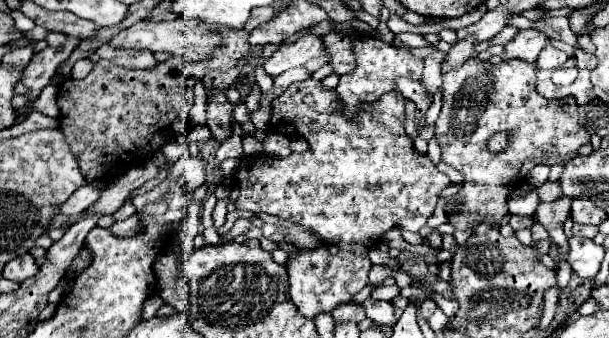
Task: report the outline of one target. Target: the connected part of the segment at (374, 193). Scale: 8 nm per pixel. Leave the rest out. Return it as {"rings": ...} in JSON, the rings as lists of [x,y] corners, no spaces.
{"rings":[[[307,79],[307,81],[301,81],[301,83],[293,83],[279,99],[272,101],[271,108],[273,112],[271,114],[271,124],[275,128],[273,131],[278,134],[297,136],[305,139],[305,141],[311,145],[311,151],[307,151],[307,153],[295,153],[295,155],[291,155],[291,157],[287,157],[287,159],[275,159],[275,157],[267,157],[267,155],[243,159],[241,169],[243,169],[245,177],[249,177],[249,179],[245,179],[247,185],[241,187],[241,195],[239,195],[239,199],[235,201],[235,205],[237,205],[237,209],[245,209],[245,211],[253,211],[253,213],[271,213],[271,215],[277,215],[277,217],[281,217],[281,219],[301,223],[301,225],[305,225],[307,229],[311,229],[313,233],[321,235],[321,239],[323,239],[325,245],[337,245],[337,247],[341,249],[337,255],[329,255],[327,249],[315,249],[315,251],[307,251],[307,253],[299,253],[299,255],[297,255],[297,253],[291,253],[291,259],[293,259],[293,261],[289,263],[289,285],[291,285],[291,287],[289,287],[289,293],[291,293],[291,301],[297,305],[297,309],[299,309],[299,313],[301,313],[303,317],[315,319],[319,313],[331,313],[337,305],[341,305],[341,303],[345,303],[345,301],[351,301],[351,297],[367,285],[367,275],[369,275],[369,269],[371,269],[371,261],[369,261],[367,253],[369,253],[369,249],[383,237],[385,231],[389,231],[391,227],[401,227],[401,229],[407,229],[407,231],[415,231],[415,233],[417,233],[417,231],[427,223],[427,219],[433,215],[433,209],[435,209],[435,205],[437,205],[437,193],[449,185],[449,179],[447,179],[443,173],[437,171],[437,167],[429,161],[427,155],[417,153],[417,151],[413,149],[411,139],[407,137],[405,129],[401,127],[401,115],[405,113],[405,99],[403,99],[401,93],[387,93],[387,95],[381,97],[381,101],[375,101],[375,103],[369,105],[369,107],[365,105],[365,109],[361,109],[361,113],[359,113],[359,115],[361,115],[361,123],[359,123],[359,125],[351,125],[351,123],[347,123],[347,121],[343,119],[343,107],[341,107],[341,103],[337,101],[337,93],[323,89],[321,83],[315,81],[315,79]]]}

